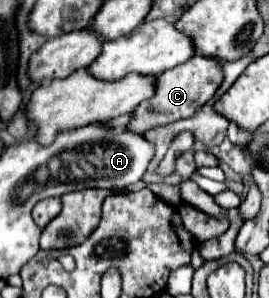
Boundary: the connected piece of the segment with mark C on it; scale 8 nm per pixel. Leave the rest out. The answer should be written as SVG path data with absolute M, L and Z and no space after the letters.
M193 55L187 63L181 63L173 69L165 71L163 75L159 75L159 79L155 81L153 99L147 99L145 103L141 103L139 107L133 109L131 123L127 125L127 131L143 135L149 129L191 117L201 105L205 105L213 97L213 93L217 91L221 81L223 81L223 71L221 71L217 61Z

